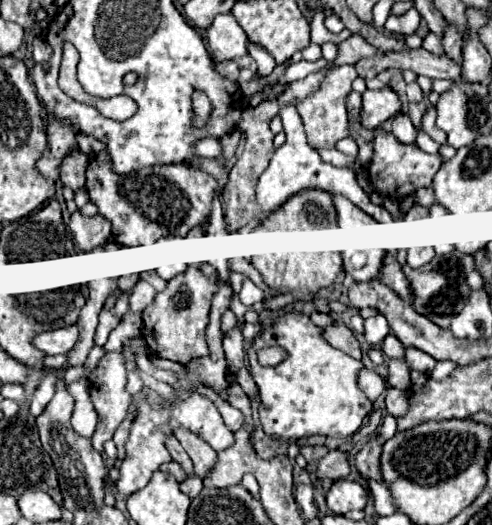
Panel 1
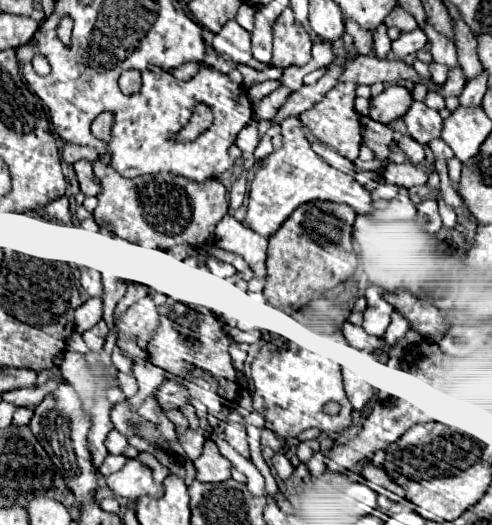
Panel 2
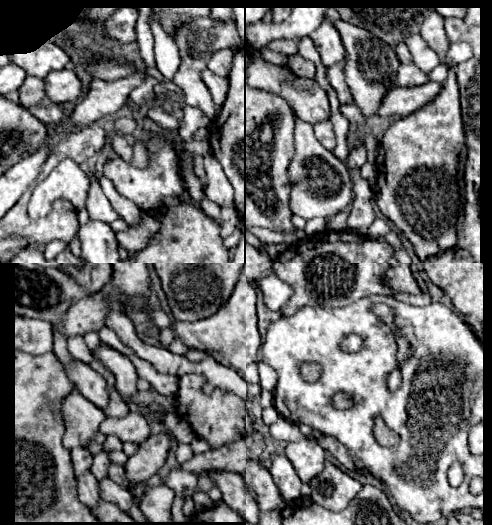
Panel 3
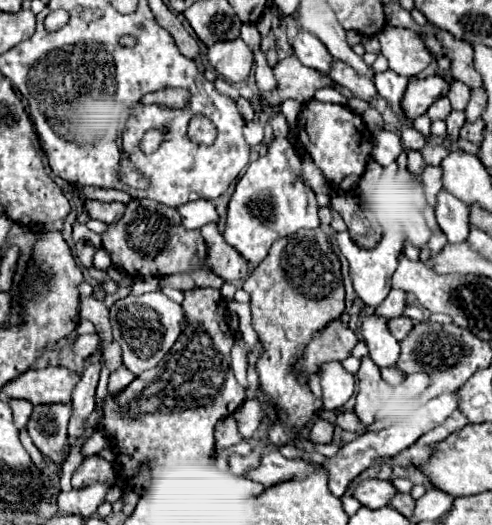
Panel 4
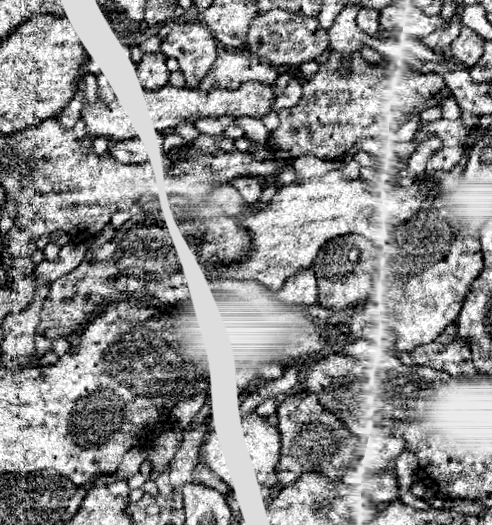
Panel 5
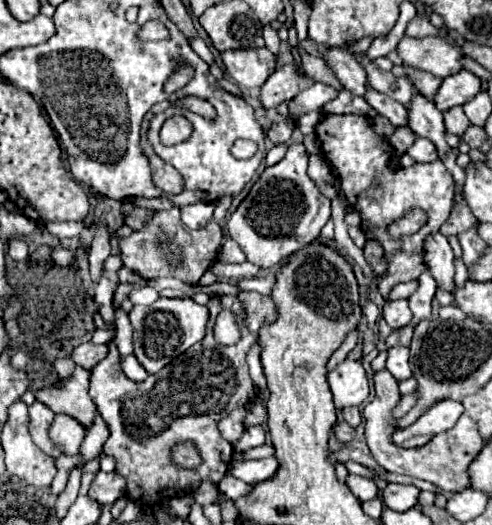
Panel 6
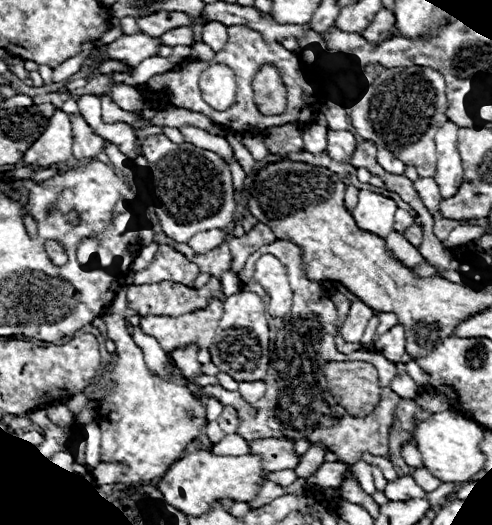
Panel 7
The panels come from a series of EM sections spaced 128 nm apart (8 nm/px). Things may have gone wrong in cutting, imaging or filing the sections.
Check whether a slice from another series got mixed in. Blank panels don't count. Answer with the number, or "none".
5

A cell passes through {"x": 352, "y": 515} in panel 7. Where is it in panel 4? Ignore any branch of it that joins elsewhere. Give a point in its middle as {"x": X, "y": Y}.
{"x": 84, "y": 503}

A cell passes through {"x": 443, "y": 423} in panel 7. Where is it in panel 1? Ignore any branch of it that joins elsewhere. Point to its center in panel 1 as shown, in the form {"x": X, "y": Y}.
{"x": 160, "y": 509}

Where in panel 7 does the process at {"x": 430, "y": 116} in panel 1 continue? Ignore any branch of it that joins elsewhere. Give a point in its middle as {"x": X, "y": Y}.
{"x": 472, "y": 52}

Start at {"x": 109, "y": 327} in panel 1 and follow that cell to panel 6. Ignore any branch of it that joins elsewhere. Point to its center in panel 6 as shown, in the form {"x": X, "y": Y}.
{"x": 88, "y": 356}

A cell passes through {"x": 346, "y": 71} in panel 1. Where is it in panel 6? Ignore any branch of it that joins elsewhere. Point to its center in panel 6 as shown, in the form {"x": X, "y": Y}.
{"x": 357, "y": 154}

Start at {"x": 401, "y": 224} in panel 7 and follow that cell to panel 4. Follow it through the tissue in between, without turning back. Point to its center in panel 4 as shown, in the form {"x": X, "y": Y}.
{"x": 347, "y": 420}

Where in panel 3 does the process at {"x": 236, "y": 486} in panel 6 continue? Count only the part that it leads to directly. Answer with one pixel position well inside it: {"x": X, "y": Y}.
{"x": 166, "y": 60}

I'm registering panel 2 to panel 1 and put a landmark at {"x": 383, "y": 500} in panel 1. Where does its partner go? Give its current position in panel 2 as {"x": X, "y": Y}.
{"x": 377, "y": 502}

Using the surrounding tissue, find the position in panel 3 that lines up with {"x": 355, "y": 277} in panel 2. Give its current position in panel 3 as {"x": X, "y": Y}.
{"x": 152, "y": 265}

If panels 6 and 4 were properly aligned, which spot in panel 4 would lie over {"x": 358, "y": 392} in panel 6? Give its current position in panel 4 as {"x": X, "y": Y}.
{"x": 343, "y": 390}

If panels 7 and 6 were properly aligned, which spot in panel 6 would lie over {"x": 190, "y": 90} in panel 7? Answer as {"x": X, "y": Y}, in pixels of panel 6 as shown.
{"x": 364, "y": 163}

